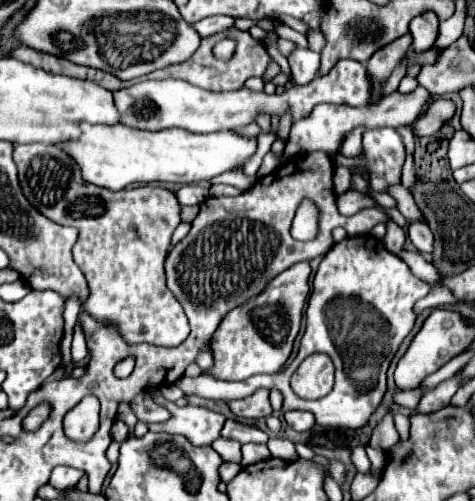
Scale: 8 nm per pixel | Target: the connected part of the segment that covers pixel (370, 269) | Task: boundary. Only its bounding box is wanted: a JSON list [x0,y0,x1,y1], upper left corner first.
[176,235,431,429]

